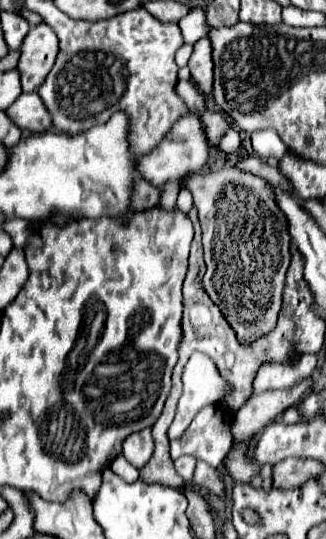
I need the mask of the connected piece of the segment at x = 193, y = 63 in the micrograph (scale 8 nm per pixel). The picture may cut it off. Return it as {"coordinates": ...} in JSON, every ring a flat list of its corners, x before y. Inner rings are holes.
{"coordinates":[[202,38,194,44,194,52,188,60,188,68,196,86,204,94,210,94,212,92,212,50,208,38]]}

